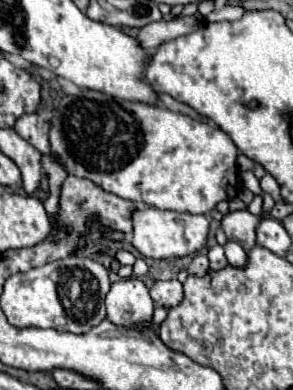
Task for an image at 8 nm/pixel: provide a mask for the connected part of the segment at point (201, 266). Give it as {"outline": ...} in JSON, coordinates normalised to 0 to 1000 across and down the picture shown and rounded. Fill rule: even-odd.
{"outline":[[[676,649],[662,656],[655,672],[638,687],[645,705],[689,710],[706,700],[713,687],[713,667],[703,651]]]}

